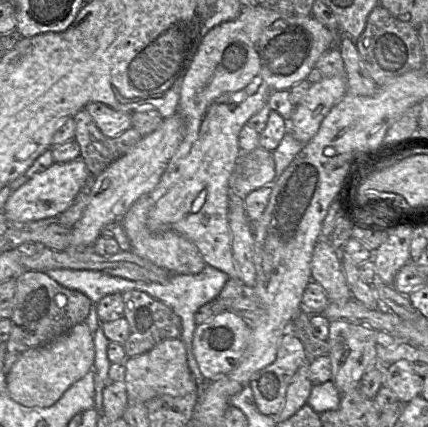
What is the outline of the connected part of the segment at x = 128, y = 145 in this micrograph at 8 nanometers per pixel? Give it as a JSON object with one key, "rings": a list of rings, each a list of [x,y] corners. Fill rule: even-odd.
{"rings":[[[85,109],[73,119],[76,126],[74,140],[80,147],[79,158],[85,162],[92,179],[126,154],[143,137],[132,127],[116,137],[105,136]]]}

